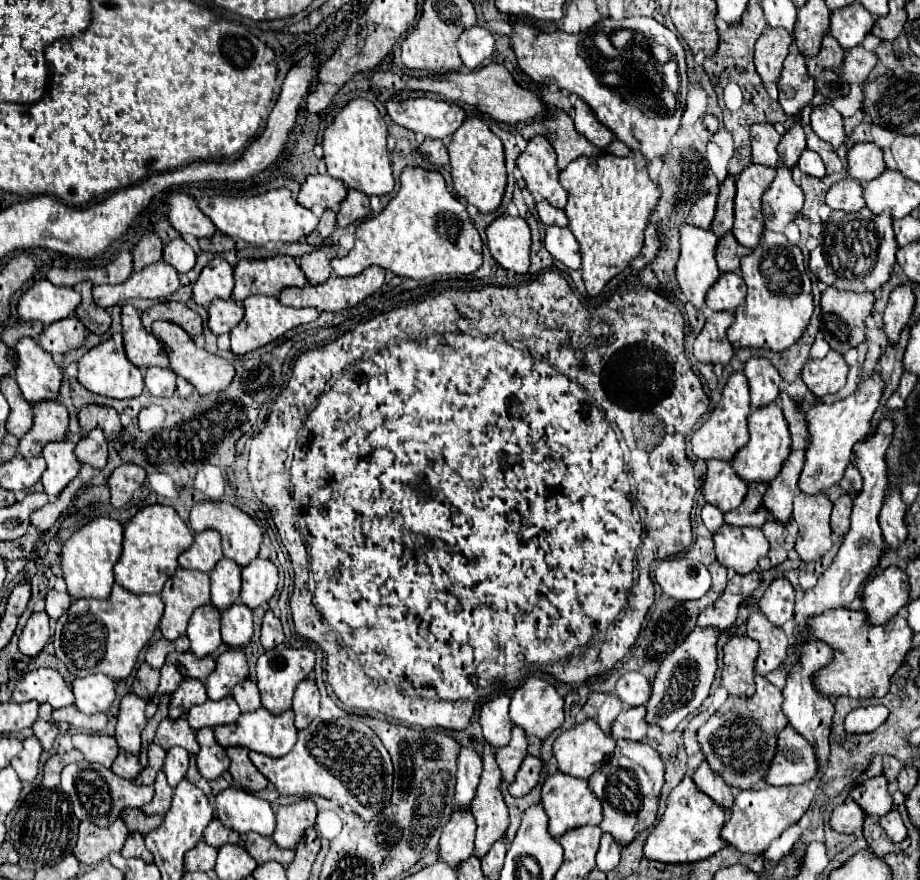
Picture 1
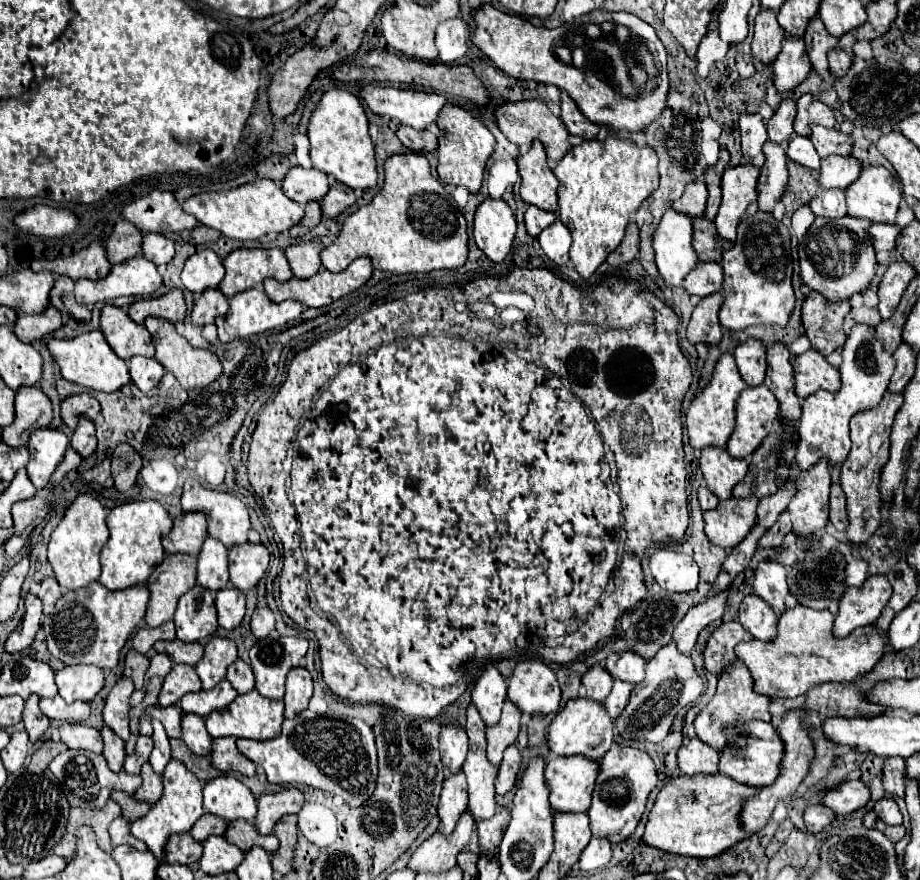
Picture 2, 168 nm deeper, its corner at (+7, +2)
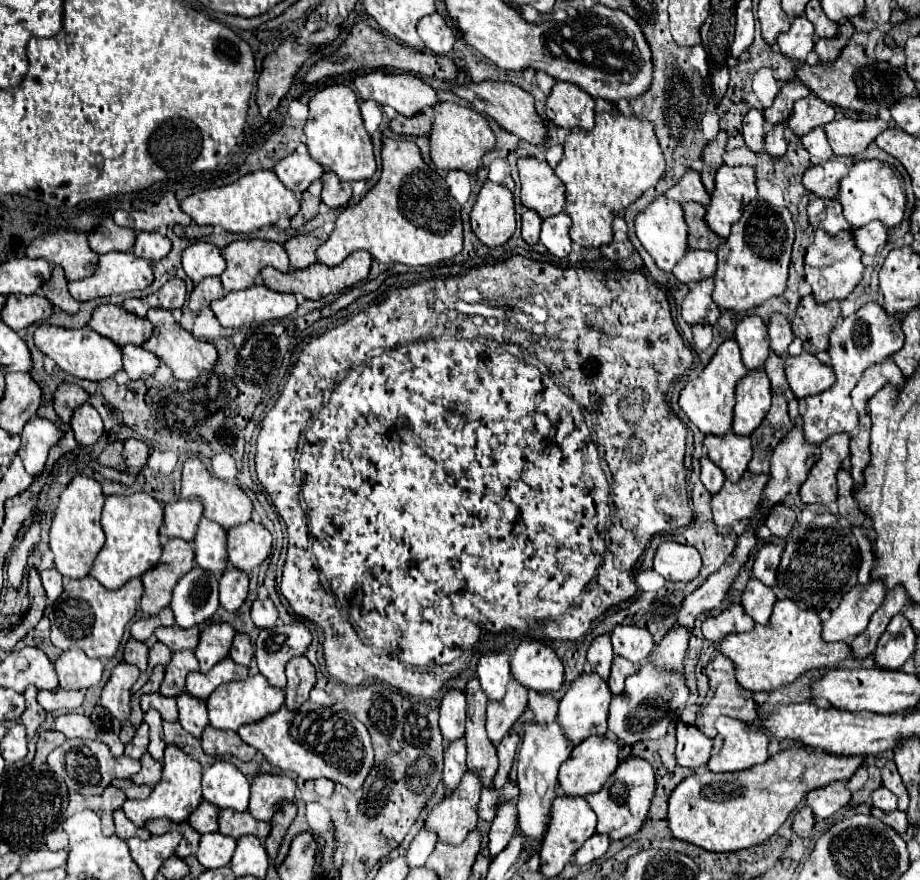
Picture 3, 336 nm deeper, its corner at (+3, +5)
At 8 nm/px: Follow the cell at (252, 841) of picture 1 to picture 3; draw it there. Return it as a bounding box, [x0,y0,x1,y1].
[219,809,271,839]

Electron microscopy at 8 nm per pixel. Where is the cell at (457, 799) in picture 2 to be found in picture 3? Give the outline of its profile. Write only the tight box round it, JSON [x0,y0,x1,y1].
[443,739,467,791]

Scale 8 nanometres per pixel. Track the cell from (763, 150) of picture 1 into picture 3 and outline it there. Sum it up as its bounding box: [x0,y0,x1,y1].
[743,109,765,153]

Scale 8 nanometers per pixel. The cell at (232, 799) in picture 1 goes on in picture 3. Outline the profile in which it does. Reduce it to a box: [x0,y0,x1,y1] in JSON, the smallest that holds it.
[203,761,249,811]

